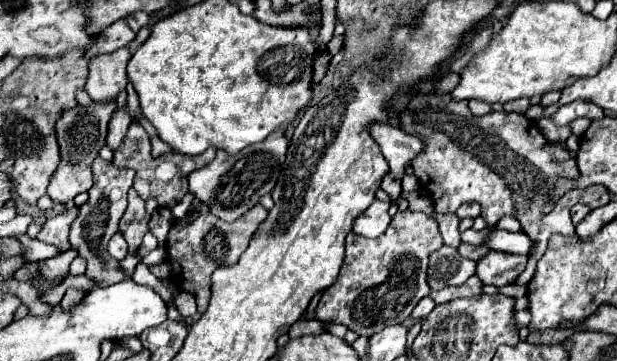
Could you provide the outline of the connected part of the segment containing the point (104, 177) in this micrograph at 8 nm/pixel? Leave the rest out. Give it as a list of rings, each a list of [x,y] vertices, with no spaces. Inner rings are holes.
[[[102,158],[94,160],[92,170],[94,170],[94,186],[88,190],[90,198],[86,204],[80,206],[80,216],[72,224],[70,246],[78,248],[78,256],[88,260],[86,276],[94,282],[94,286],[106,288],[106,286],[116,284],[126,278],[124,270],[120,268],[120,262],[108,254],[108,240],[118,232],[118,222],[126,208],[126,194],[132,188],[134,172],[128,168],[116,168],[112,162],[106,162]],[[94,214],[96,214],[96,218],[90,218]]]

